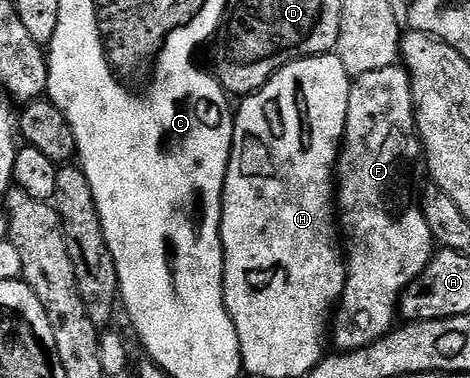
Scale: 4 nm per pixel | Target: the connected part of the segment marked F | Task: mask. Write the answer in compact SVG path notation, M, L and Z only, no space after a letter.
M403 65L378 68L378 72L366 72L354 79L350 88L350 104L346 112L346 124L344 125L344 141L338 155L336 174L338 175L338 226L342 231L342 242L346 247L346 269L348 278L344 282L344 291L338 305L334 310L334 321L330 326L330 342L337 351L358 350L374 344L379 338L386 336L394 329L398 322L398 307L400 305L400 293L405 290L426 268L426 264L432 259L434 243L430 236L430 224L426 224L426 216L418 212L418 186L416 190L416 173L422 170L422 147L420 136L416 133L416 109L414 108L414 96L412 95L412 81Z

